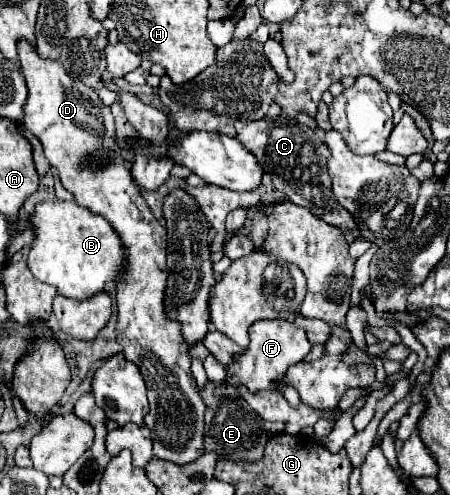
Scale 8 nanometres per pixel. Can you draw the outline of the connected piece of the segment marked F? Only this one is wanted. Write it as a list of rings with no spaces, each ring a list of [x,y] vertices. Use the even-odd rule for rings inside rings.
[[[257,320],[249,328],[249,346],[241,354],[237,354],[237,360],[229,364],[227,368],[227,382],[229,384],[243,384],[249,390],[273,390],[275,382],[279,382],[285,374],[285,370],[291,364],[301,362],[311,352],[311,342],[307,338],[307,332],[299,326],[295,326],[289,320]]]

